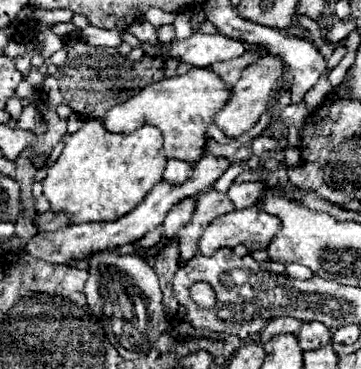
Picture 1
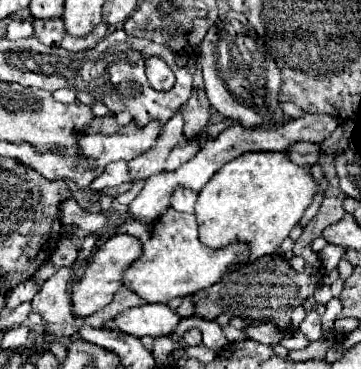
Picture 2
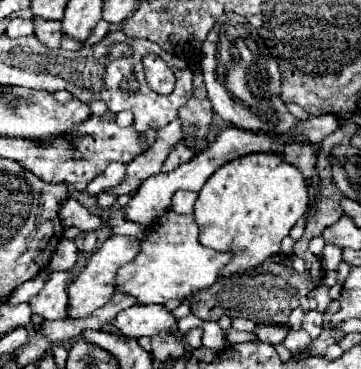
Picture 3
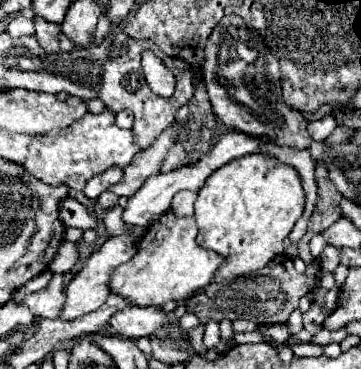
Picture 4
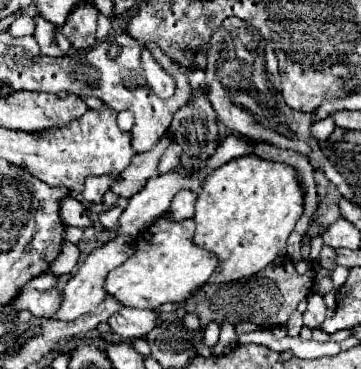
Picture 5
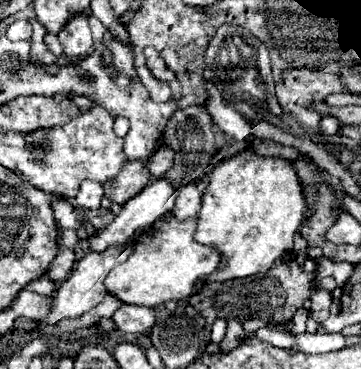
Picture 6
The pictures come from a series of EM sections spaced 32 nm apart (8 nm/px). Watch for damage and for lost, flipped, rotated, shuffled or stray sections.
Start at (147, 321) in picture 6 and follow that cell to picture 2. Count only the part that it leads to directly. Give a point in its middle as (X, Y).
(147, 320)

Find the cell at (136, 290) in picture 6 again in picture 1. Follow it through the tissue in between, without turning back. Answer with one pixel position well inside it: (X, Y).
(182, 107)

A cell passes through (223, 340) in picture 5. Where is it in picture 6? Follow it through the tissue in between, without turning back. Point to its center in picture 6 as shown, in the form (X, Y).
(236, 335)

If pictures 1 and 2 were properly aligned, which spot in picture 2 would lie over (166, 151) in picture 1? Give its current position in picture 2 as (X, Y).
(194, 218)

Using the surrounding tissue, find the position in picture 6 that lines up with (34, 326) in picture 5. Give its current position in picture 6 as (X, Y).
(29, 330)

